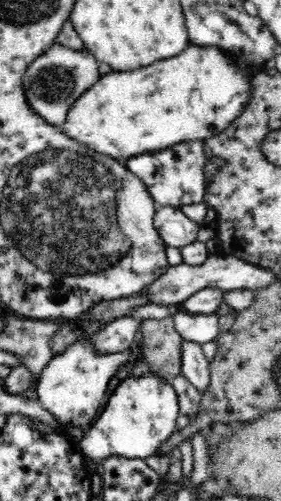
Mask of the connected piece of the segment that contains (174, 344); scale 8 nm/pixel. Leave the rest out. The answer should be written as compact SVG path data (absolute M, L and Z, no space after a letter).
M173 317L164 319L143 319L139 321L143 335L143 349L140 352L153 368L152 375L170 379L181 373L181 336Z

